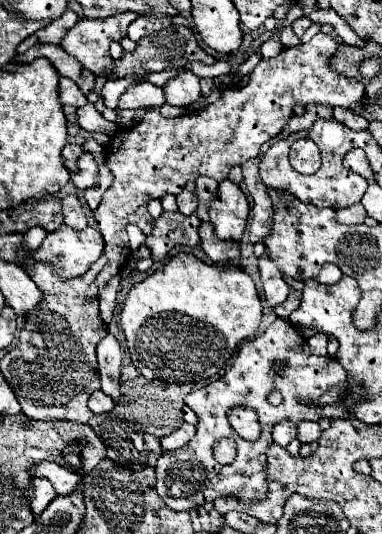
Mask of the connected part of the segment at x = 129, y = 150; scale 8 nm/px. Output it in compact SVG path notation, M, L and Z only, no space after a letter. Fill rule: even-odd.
M319 32L307 44L283 48L275 58L261 60L257 64L257 68L253 70L253 74L249 76L249 82L245 86L225 88L223 94L219 96L219 100L209 104L207 108L203 108L199 112L189 112L189 114L185 114L181 118L173 118L173 120L163 118L157 108L149 108L145 118L139 124L135 124L133 128L123 128L113 136L113 142L107 146L107 166L113 172L115 180L109 186L109 190L105 192L105 196L93 216L95 228L101 232L101 236L105 240L103 254L107 256L105 268L95 278L95 284L99 290L103 290L107 286L107 282L119 274L119 268L129 260L131 250L129 250L129 240L127 240L127 232L125 232L127 216L131 212L135 212L141 204L147 204L149 200L161 198L165 194L179 194L185 188L187 180L195 180L201 174L207 174L213 180L221 182L223 178L227 178L231 166L245 164L249 158L255 158L259 154L259 148L265 142L269 142L271 138L275 138L285 128L285 124L289 122L289 116L293 116L295 104L329 104L331 108L341 106L341 108L355 108L355 110L361 108L361 100L363 100L363 92L365 92L363 82L359 82L355 78L345 78L329 68L329 58L333 56L337 46L339 44L333 36Z

